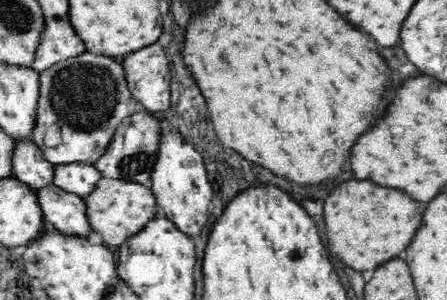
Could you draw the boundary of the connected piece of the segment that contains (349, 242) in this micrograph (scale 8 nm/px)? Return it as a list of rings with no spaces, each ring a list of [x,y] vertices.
[[[342,181],[324,201],[328,247],[356,271],[376,269],[386,257],[396,257],[406,248],[421,214],[420,203],[402,191],[378,187],[372,181]]]

